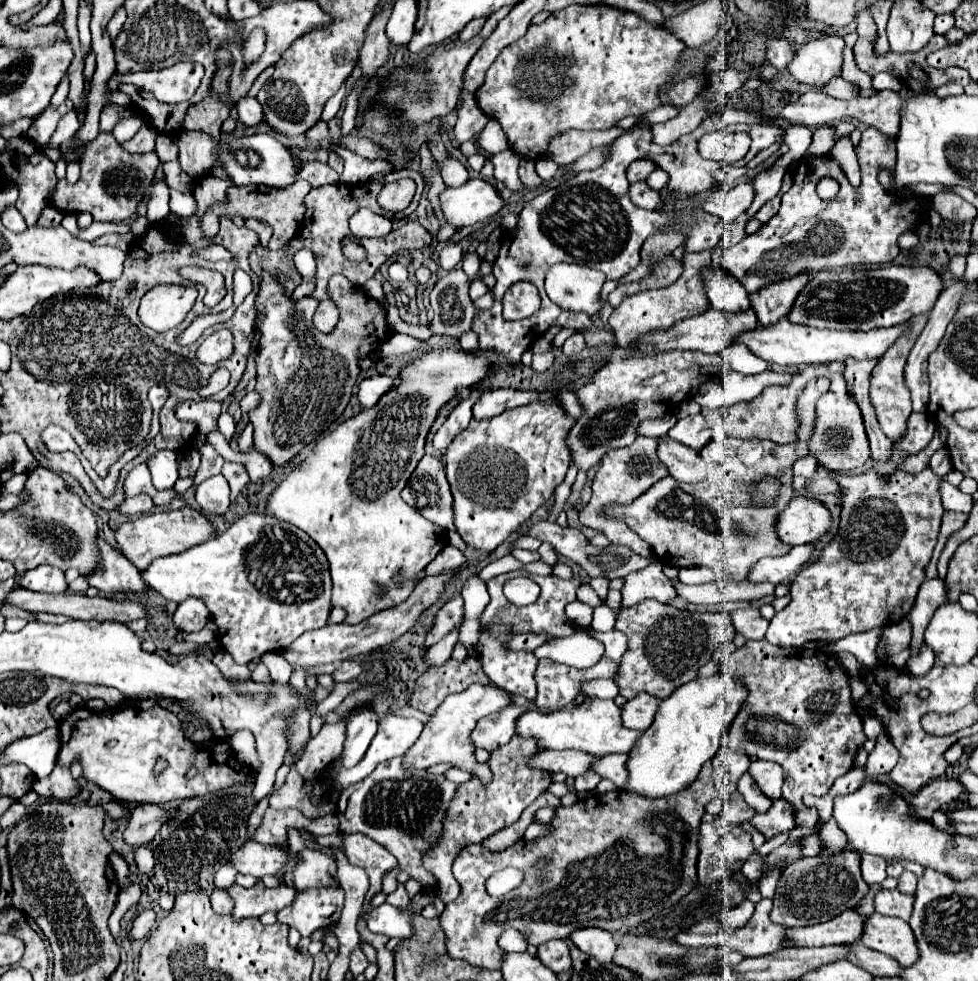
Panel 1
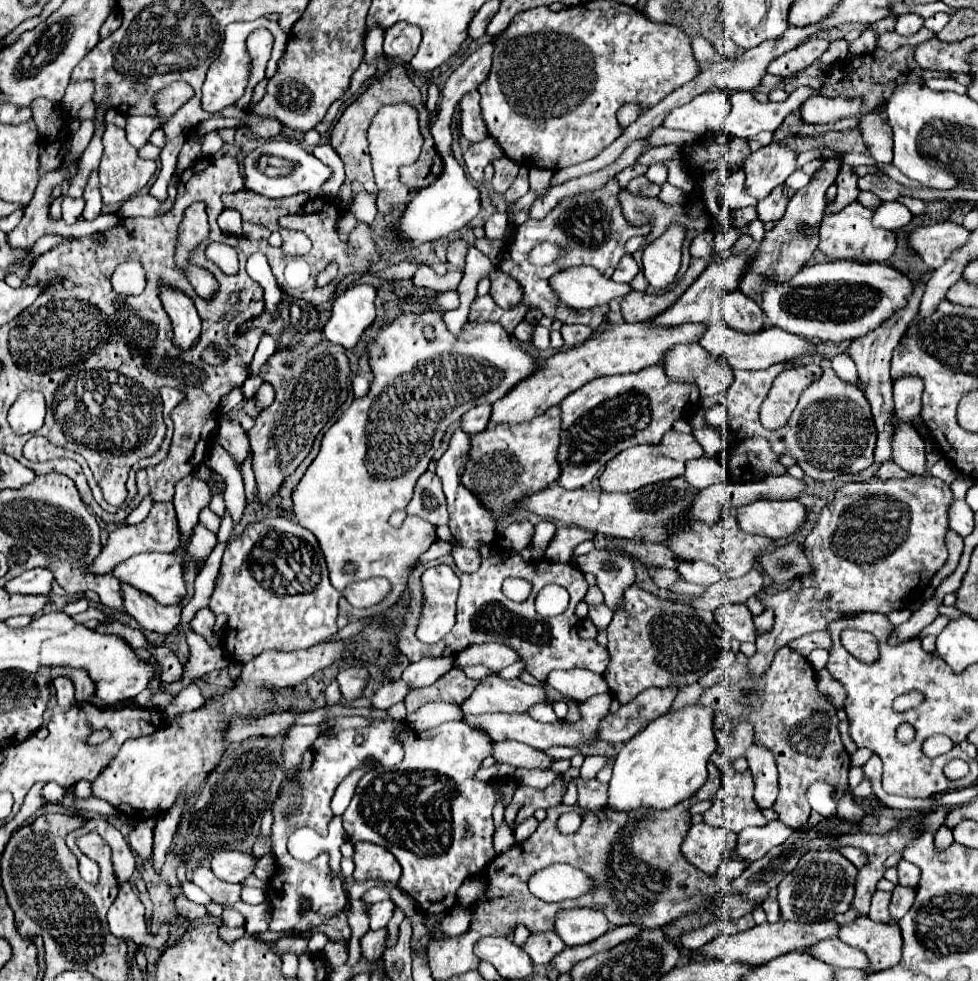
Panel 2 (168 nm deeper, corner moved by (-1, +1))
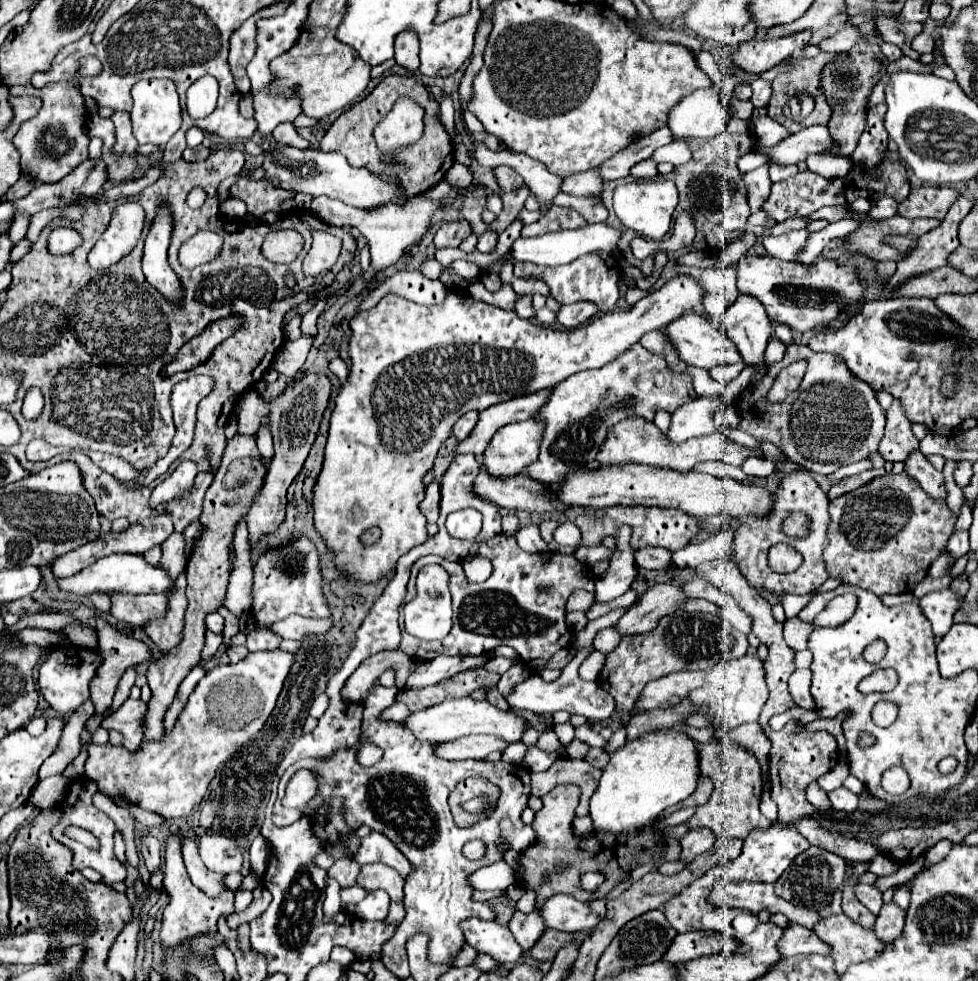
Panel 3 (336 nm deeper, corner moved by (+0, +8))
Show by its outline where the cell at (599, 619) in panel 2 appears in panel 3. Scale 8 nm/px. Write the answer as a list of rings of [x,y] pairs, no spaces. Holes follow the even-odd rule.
[[[606,627],[606,629],[600,629],[594,637],[594,649],[602,651],[602,653],[610,653],[616,645],[618,645],[620,637],[618,637],[618,631],[614,627]]]

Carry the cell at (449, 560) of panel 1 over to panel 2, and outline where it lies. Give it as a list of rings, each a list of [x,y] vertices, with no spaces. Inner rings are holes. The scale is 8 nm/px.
[[[495,552],[491,558],[483,560],[479,570],[473,574],[461,572],[455,565],[451,556],[443,556],[437,560],[427,562],[423,566],[417,566],[407,584],[407,592],[411,595],[411,600],[407,604],[405,616],[403,616],[403,628],[399,632],[399,652],[405,654],[411,662],[421,660],[423,656],[457,656],[457,652],[473,646],[473,644],[505,644],[519,652],[521,660],[525,662],[525,670],[533,674],[537,680],[547,680],[547,674],[551,670],[571,670],[571,668],[585,668],[597,674],[603,674],[607,668],[607,650],[603,650],[597,642],[587,642],[577,636],[577,618],[575,618],[575,606],[587,592],[587,582],[583,578],[583,572],[573,566],[573,564],[559,564],[559,562],[549,562],[549,560],[537,560],[537,562],[525,562],[521,554],[517,552]],[[438,564],[449,564],[453,572],[461,580],[461,590],[459,590],[459,600],[457,600],[456,622],[453,630],[439,642],[439,644],[421,644],[415,638],[415,624],[421,615],[423,605],[423,593],[421,592],[421,574],[432,566]],[[505,578],[525,578],[533,584],[531,594],[525,602],[513,602],[503,596],[501,584]],[[549,582],[561,584],[569,594],[571,594],[571,608],[567,608],[563,614],[555,618],[543,618],[535,612],[535,596],[537,592],[547,586]]]

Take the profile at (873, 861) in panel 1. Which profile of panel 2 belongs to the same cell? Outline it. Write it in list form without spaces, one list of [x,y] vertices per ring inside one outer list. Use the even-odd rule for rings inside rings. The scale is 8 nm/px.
[[[847,846],[847,848],[837,848],[855,868],[861,868],[863,866],[863,860],[867,860],[867,856],[863,856],[863,850],[861,848],[851,848],[851,846]]]

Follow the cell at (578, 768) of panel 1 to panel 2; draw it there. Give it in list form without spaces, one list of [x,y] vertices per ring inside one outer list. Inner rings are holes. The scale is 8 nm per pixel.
[[[499,742],[493,746],[493,758],[497,764],[511,764],[515,768],[549,768],[553,760],[541,750],[527,748],[519,742]]]

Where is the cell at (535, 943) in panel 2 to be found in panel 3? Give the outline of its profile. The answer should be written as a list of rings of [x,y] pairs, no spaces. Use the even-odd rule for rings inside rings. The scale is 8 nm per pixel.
[[[516,911],[508,923],[508,929],[512,931],[512,935],[520,943],[520,947],[524,951],[528,951],[538,943],[538,939],[546,931],[546,923],[542,921],[542,915],[538,911],[532,911],[528,915]]]

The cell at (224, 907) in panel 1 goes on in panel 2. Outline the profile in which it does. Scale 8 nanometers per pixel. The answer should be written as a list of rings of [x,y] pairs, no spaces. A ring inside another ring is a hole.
[[[225,910],[223,912],[223,924],[225,926],[245,926],[245,918],[235,910]]]

